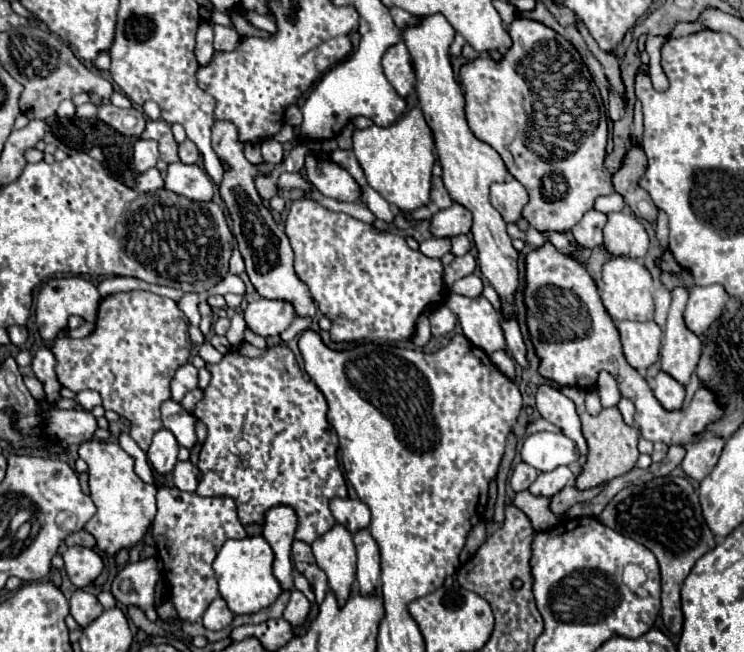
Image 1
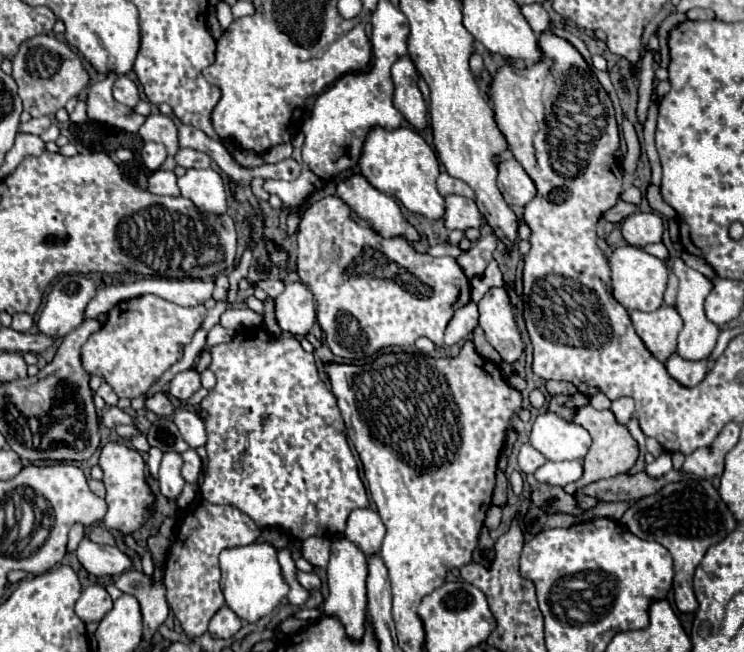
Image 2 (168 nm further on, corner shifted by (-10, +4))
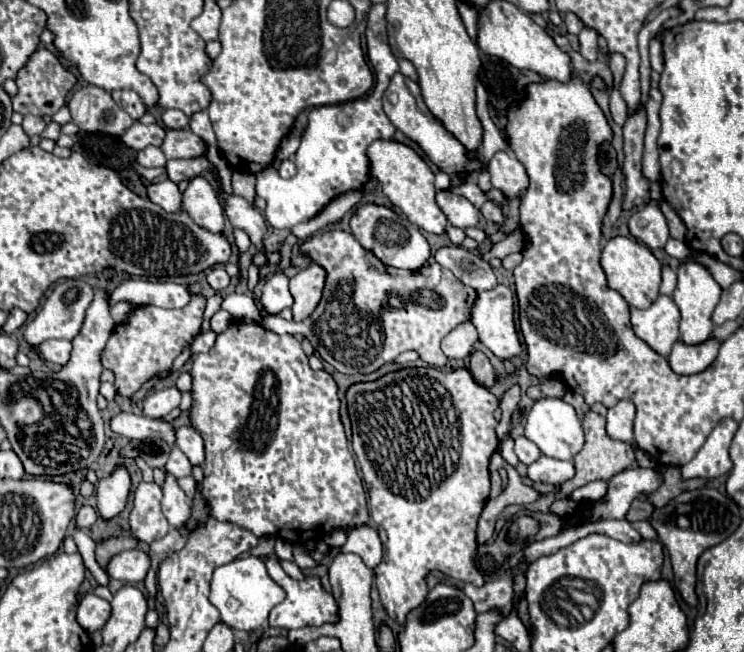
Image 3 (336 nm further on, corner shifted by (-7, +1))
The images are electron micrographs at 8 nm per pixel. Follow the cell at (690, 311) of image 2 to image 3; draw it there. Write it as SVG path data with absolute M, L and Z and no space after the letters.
M693 256L683 258L677 270L677 286L673 292L673 302L681 310L681 340L687 340L687 344L701 344L703 340L707 340L707 336L711 336L713 332L711 314L719 298L721 298L721 286L715 282L707 266L697 262Z

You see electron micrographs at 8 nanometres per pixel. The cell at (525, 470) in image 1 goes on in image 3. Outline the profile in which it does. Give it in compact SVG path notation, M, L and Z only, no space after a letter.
M517 436L515 438L515 454L519 456L519 460L523 464L533 464L541 456L541 450L537 448L537 444L527 440L525 436Z

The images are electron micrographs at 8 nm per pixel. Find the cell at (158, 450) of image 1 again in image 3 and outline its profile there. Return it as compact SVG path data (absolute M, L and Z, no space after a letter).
M167 474L167 480L163 484L163 500L161 500L163 514L171 528L183 528L187 520L191 518L191 504L187 502L185 492L179 488L177 480Z

